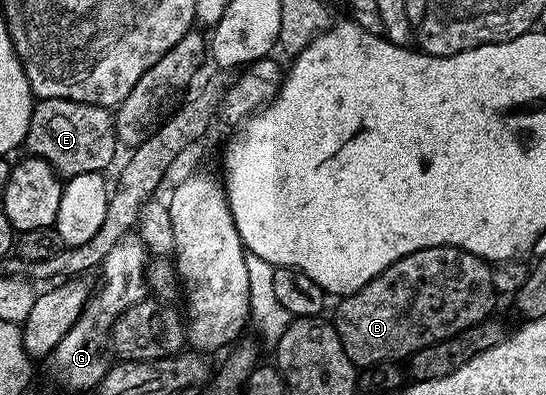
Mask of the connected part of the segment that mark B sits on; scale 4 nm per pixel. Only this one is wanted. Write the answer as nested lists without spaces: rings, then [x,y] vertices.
[[[447,244],[406,254],[406,258],[382,270],[382,274],[366,282],[366,286],[343,297],[337,303],[340,305],[336,308],[334,323],[338,338],[342,342],[342,350],[346,350],[346,358],[350,358],[350,362],[355,364],[357,369],[361,369],[374,362],[407,361],[408,357],[418,350],[434,342],[442,342],[442,338],[450,338],[478,322],[489,319],[493,315],[492,307],[495,306],[496,300],[498,301],[498,293],[492,285],[492,268],[489,261]]]

